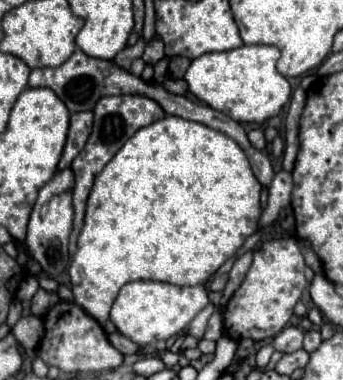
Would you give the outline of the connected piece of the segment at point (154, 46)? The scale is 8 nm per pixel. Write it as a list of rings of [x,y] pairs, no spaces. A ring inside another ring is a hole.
[[[151,39],[145,47],[145,53],[143,53],[143,61],[149,63],[149,65],[157,65],[161,59],[165,57],[163,53],[163,43],[159,39]]]

